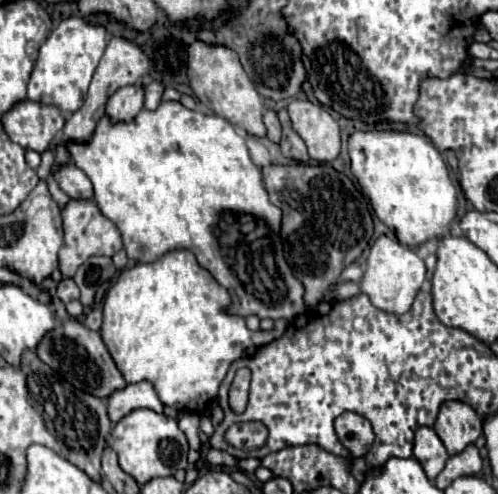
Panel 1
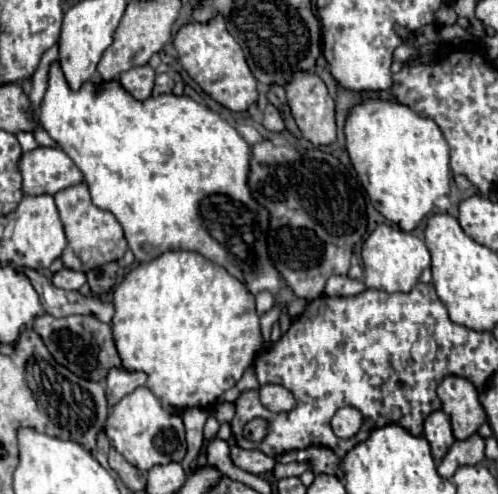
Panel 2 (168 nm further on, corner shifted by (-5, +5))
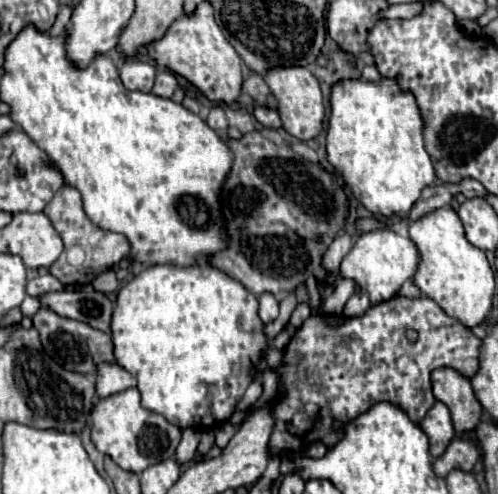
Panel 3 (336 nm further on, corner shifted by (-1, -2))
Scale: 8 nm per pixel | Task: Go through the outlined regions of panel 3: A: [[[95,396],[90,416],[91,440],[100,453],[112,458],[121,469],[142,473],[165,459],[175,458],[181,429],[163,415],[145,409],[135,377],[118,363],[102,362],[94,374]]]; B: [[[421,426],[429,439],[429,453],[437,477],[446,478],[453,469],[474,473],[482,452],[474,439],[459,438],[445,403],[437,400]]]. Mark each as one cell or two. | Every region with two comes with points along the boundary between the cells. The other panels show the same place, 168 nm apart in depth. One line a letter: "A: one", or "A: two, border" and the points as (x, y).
A: two, border (136, 387), (132, 386), (107, 396), (96, 398)
B: two, border (457, 435), (440, 454), (432, 459)

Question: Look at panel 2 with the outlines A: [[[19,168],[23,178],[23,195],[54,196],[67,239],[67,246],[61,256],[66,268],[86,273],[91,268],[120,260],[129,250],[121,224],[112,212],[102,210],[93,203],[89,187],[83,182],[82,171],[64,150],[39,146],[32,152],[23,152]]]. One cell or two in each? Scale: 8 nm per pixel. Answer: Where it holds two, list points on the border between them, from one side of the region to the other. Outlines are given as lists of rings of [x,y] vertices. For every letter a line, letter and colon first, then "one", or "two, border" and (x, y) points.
A: two, border (82, 182), (64, 187), (52, 194)

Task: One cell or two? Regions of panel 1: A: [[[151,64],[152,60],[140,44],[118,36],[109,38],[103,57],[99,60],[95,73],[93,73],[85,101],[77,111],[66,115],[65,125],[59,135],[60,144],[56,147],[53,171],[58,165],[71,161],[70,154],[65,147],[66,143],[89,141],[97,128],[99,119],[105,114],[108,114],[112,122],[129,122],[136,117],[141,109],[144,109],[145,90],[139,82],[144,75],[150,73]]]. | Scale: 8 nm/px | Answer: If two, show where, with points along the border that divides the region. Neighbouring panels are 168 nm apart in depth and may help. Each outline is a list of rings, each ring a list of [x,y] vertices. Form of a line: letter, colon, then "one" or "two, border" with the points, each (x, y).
A: two, border (138, 83), (121, 86), (106, 101), (106, 113)

